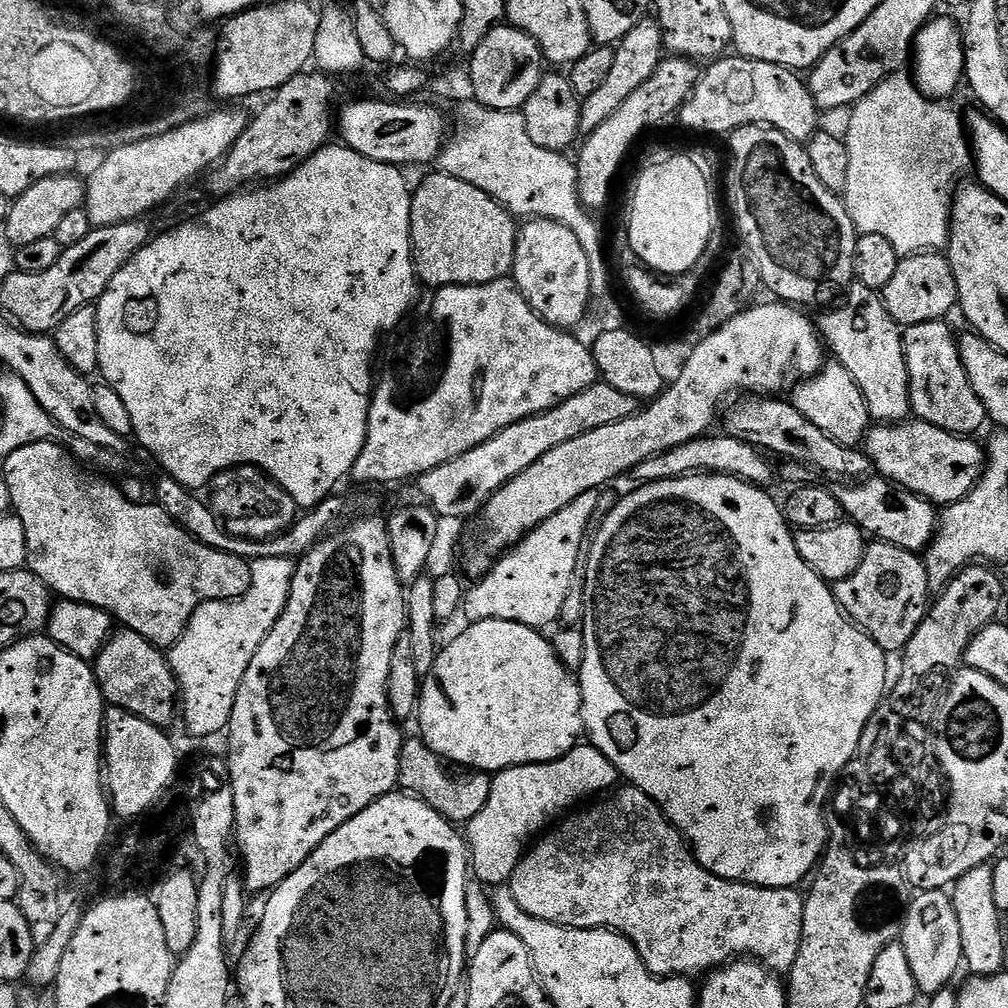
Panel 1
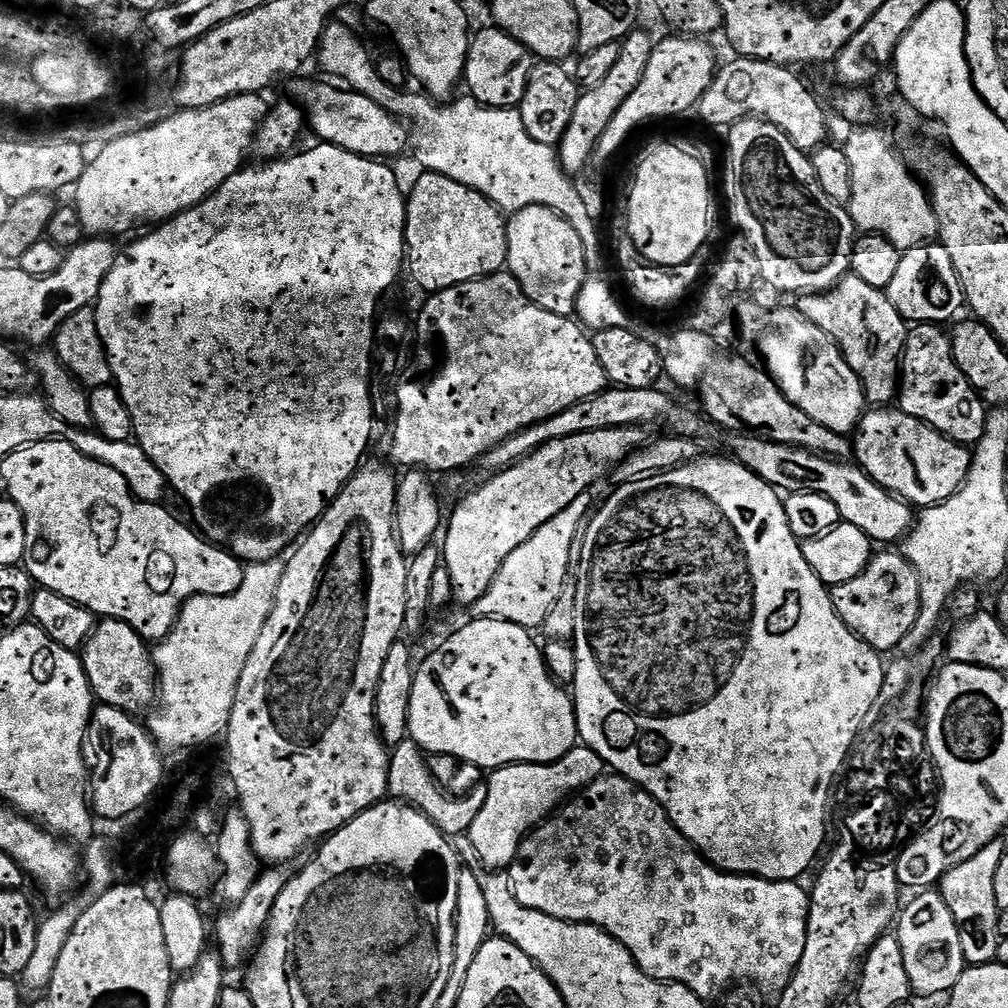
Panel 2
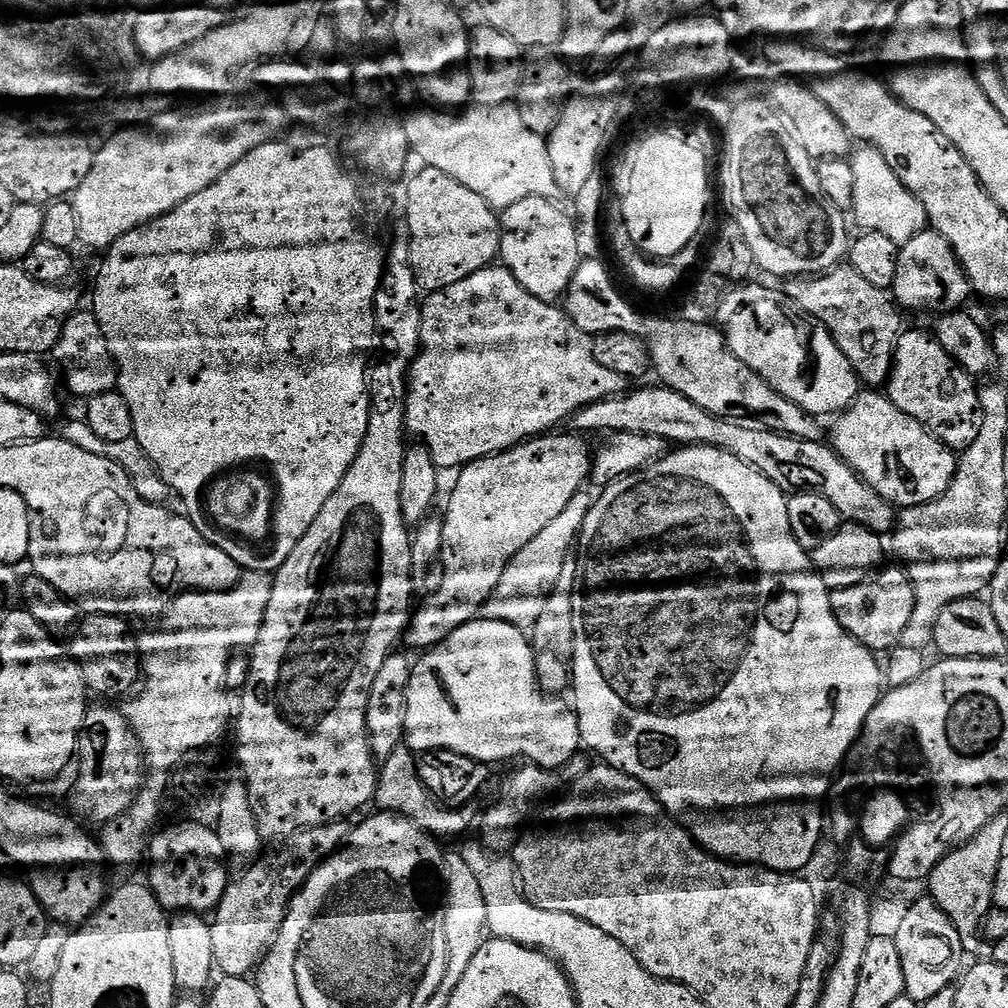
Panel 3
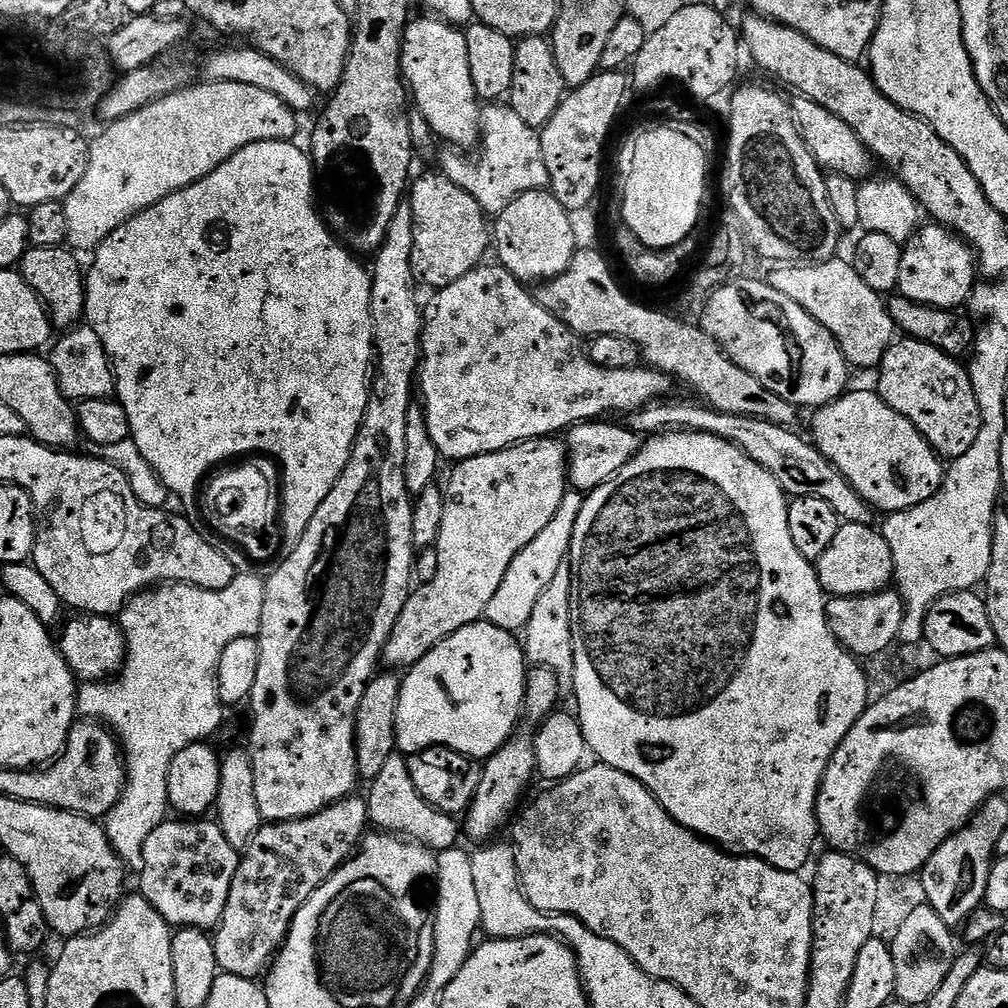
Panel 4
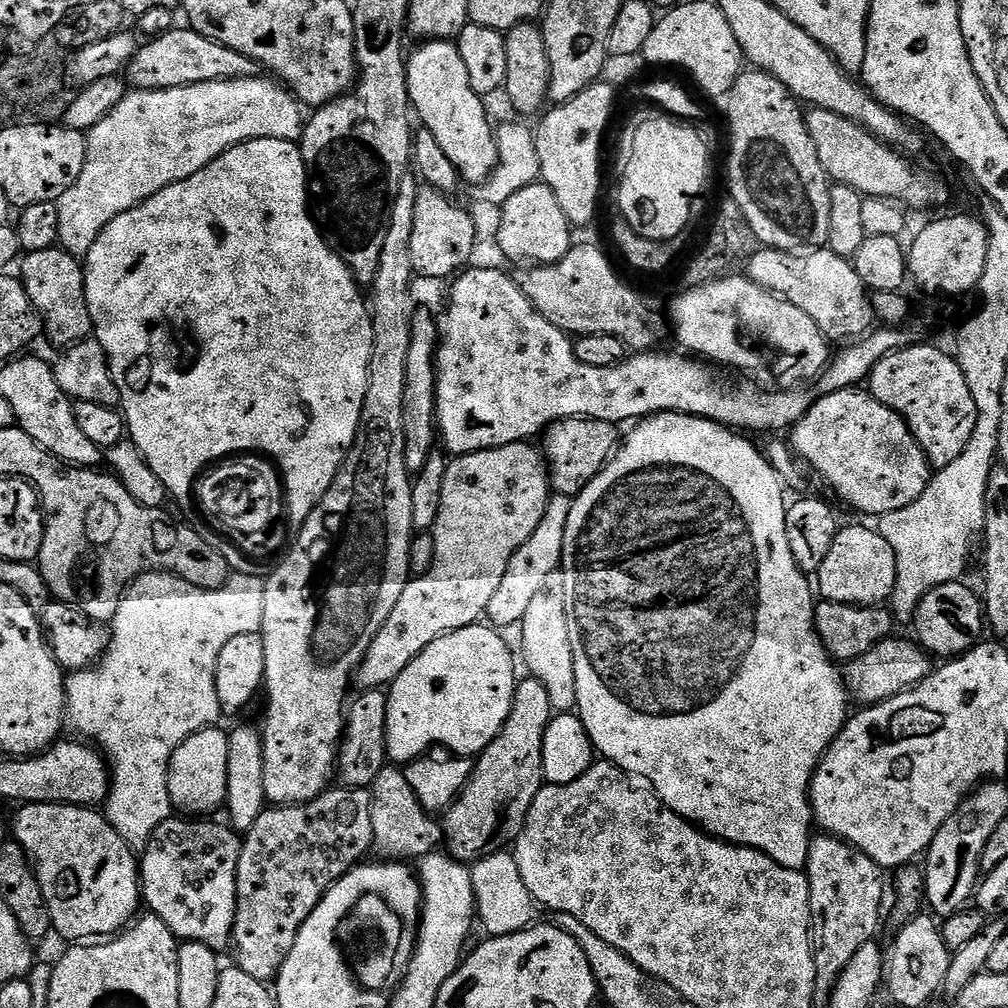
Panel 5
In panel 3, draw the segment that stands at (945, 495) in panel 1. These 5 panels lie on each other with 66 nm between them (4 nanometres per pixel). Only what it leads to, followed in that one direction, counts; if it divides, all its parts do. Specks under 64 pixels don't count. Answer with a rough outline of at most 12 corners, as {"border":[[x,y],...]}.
{"border":[[861,391],[831,448],[897,509],[936,500],[957,453]]}

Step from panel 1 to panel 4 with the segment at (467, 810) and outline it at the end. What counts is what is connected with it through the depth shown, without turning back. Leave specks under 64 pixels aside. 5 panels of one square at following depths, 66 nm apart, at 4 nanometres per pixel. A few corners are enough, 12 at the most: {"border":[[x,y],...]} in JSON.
{"border":[[394,754],[367,785],[368,819],[431,852],[457,847],[462,824],[422,798]]}

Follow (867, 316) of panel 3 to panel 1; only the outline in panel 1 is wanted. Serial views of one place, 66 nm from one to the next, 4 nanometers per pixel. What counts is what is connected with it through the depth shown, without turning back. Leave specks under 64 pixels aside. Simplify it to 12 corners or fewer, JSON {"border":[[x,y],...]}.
{"border":[[858,282],[818,320],[884,426],[912,412],[901,325]]}

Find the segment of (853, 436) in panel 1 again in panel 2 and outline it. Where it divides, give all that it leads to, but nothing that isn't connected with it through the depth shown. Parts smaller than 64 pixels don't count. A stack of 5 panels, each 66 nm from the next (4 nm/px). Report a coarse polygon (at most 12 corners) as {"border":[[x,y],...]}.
{"border":[[799,307],[738,320],[802,414],[855,433],[864,387]]}

